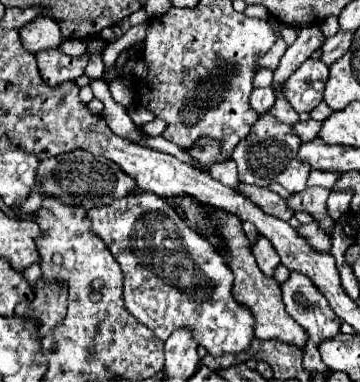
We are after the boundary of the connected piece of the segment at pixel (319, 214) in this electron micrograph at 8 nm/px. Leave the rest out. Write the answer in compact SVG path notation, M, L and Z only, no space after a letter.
M308 186L304 192L294 194L292 198L288 198L288 204L290 204L290 208L294 208L298 212L308 212L314 220L318 220L320 228L326 230L326 234L330 236L332 228L334 228L334 220L328 214L328 208L326 208L328 196L330 196L328 188Z

